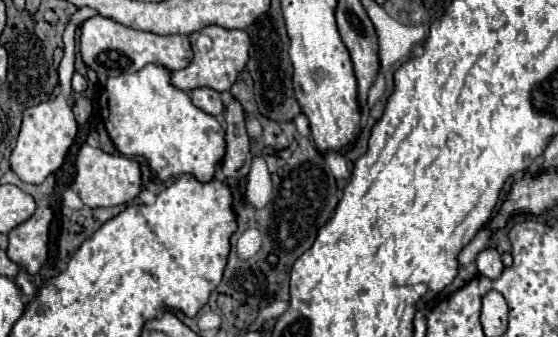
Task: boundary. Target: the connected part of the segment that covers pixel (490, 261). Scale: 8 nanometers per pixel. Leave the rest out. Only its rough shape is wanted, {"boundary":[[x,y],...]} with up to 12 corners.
{"boundary":[[496,248],[478,254],[478,272],[490,280],[500,278],[504,266]]}

